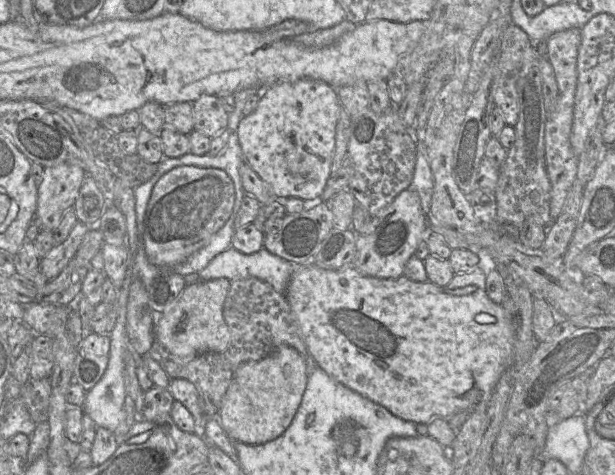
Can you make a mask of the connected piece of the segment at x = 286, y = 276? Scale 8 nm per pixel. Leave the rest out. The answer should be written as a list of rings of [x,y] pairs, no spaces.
[[[230,246],[214,257],[198,275],[203,281],[219,278],[234,281],[254,277],[269,283],[276,292],[284,295],[295,267],[264,247],[253,254],[244,254]]]

